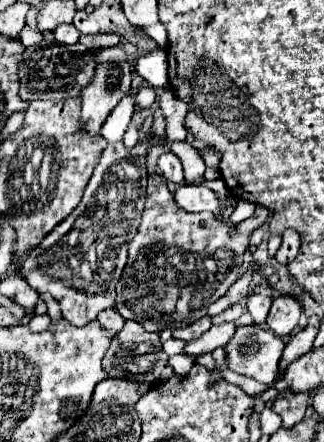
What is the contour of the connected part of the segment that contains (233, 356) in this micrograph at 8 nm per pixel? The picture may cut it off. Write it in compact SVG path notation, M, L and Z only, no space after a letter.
M242 325L236 329L232 341L228 341L228 345L224 347L226 351L226 367L240 373L240 375L246 375L246 377L254 377L256 381L260 381L262 385L268 387L266 391L266 401L274 401L274 397L278 395L278 389L276 389L276 377L278 377L278 361L282 357L282 351L284 351L284 343L278 335L262 329L262 327L256 327L256 325Z

